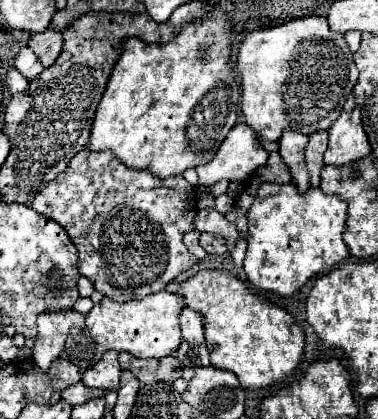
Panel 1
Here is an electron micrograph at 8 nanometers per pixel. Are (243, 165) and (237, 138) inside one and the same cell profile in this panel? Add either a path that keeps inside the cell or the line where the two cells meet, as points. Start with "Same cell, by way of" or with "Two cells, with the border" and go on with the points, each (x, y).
Same cell, by way of (246, 152)

